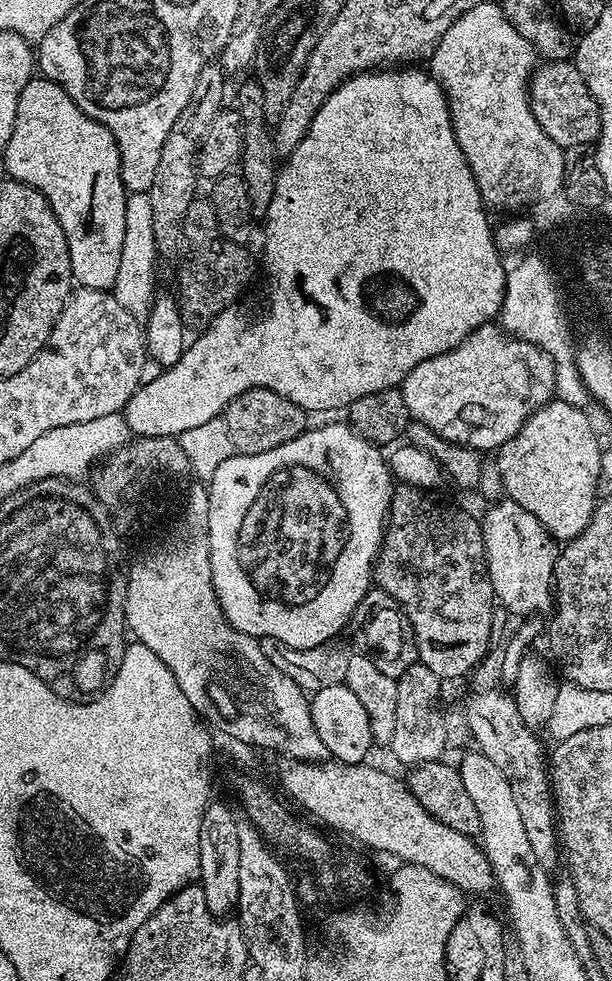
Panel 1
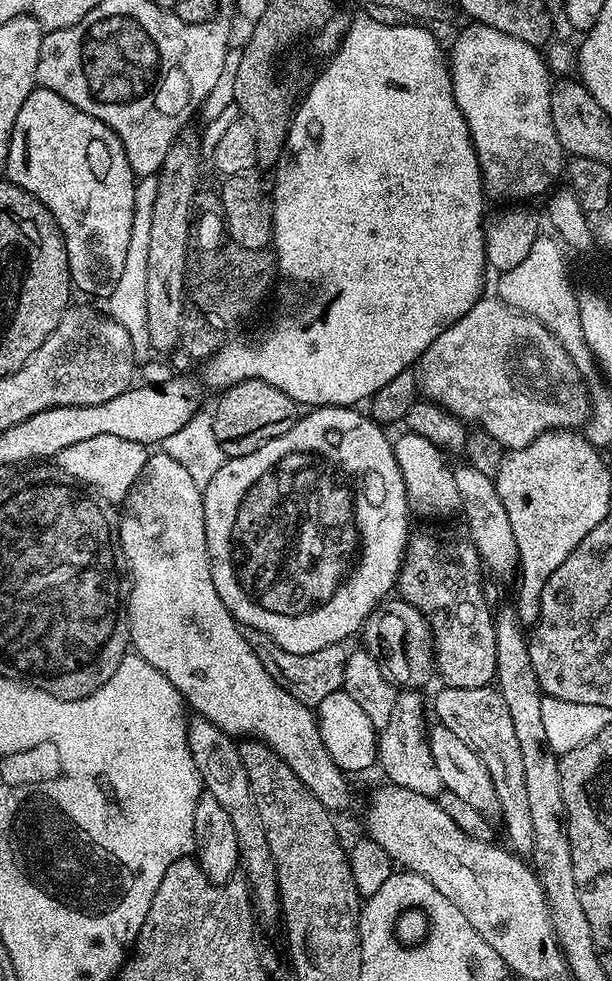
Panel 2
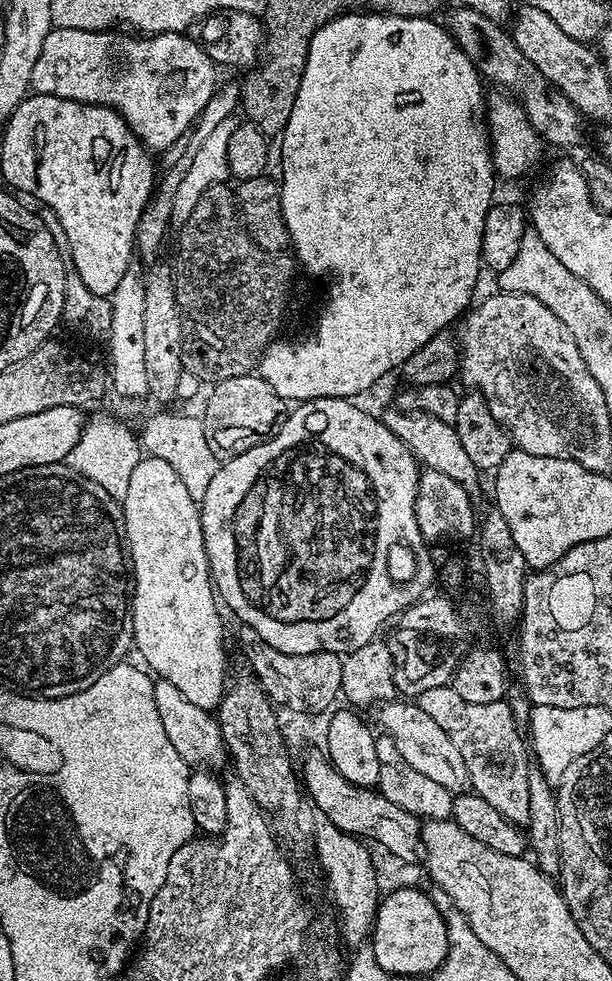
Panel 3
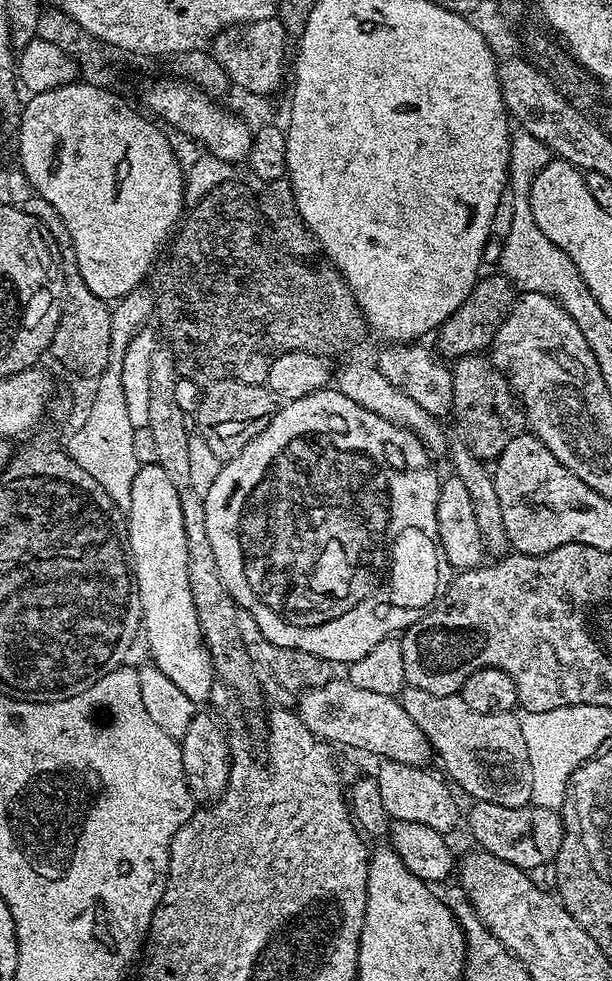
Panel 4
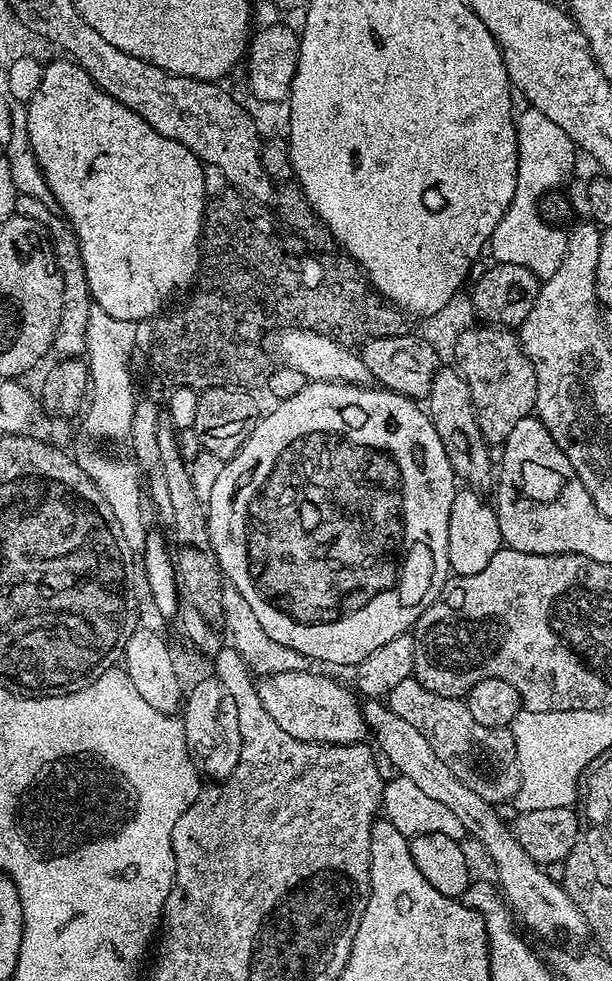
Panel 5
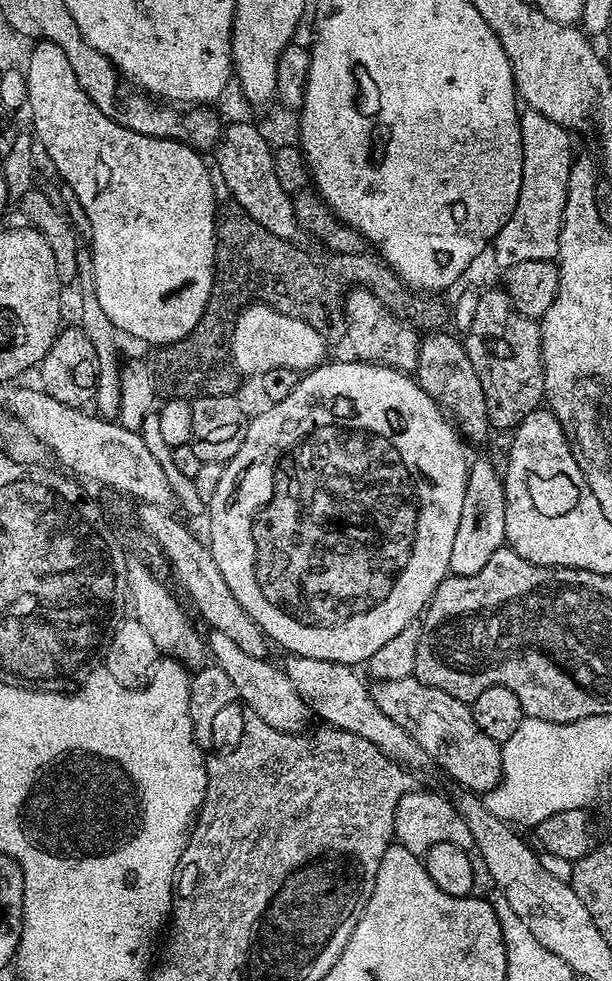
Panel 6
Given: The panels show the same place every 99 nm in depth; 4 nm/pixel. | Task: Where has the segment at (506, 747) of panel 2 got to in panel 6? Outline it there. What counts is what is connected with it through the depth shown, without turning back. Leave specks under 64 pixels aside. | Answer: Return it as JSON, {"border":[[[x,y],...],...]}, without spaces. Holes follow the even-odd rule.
{"border":[[[415,675],[377,680],[371,689],[374,702],[378,702],[378,710],[406,729],[414,742],[426,750],[429,761],[437,764],[446,775],[453,776],[461,789],[483,794],[498,786],[504,777],[501,745],[478,730],[469,705],[434,686],[426,686]]]}

